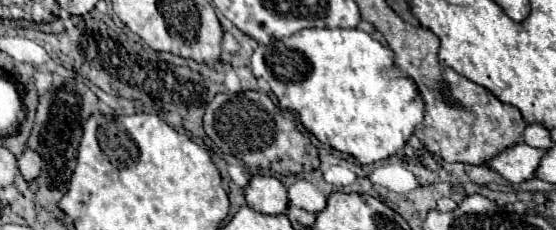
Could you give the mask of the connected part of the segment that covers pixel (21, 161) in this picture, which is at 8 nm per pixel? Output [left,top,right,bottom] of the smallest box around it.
[18,148,42,180]

